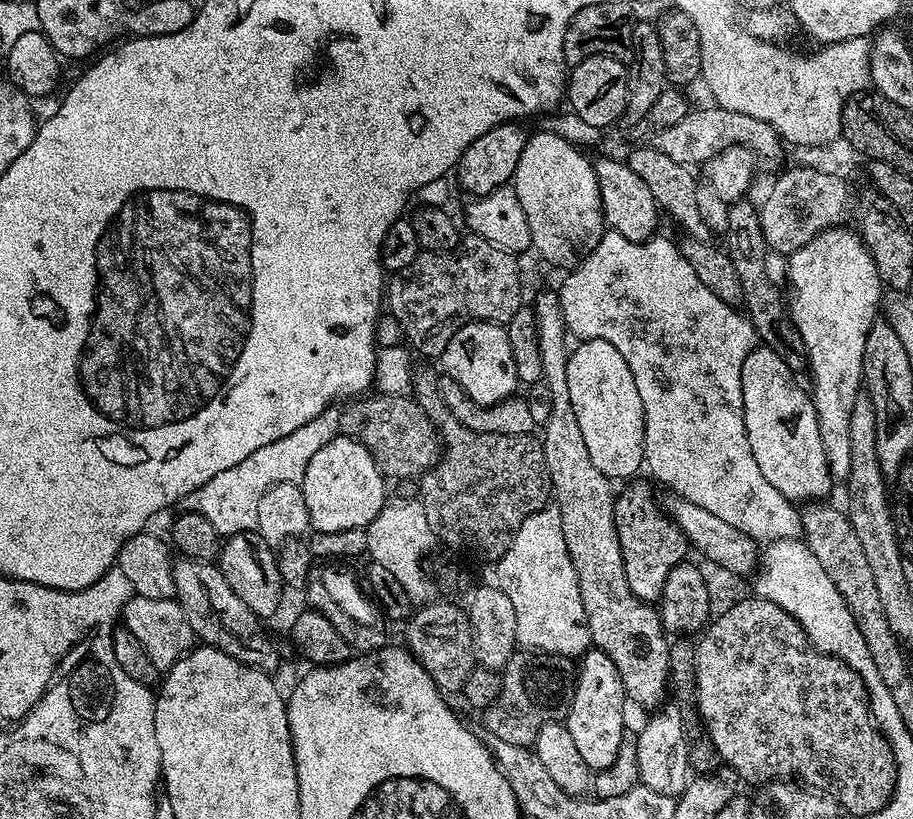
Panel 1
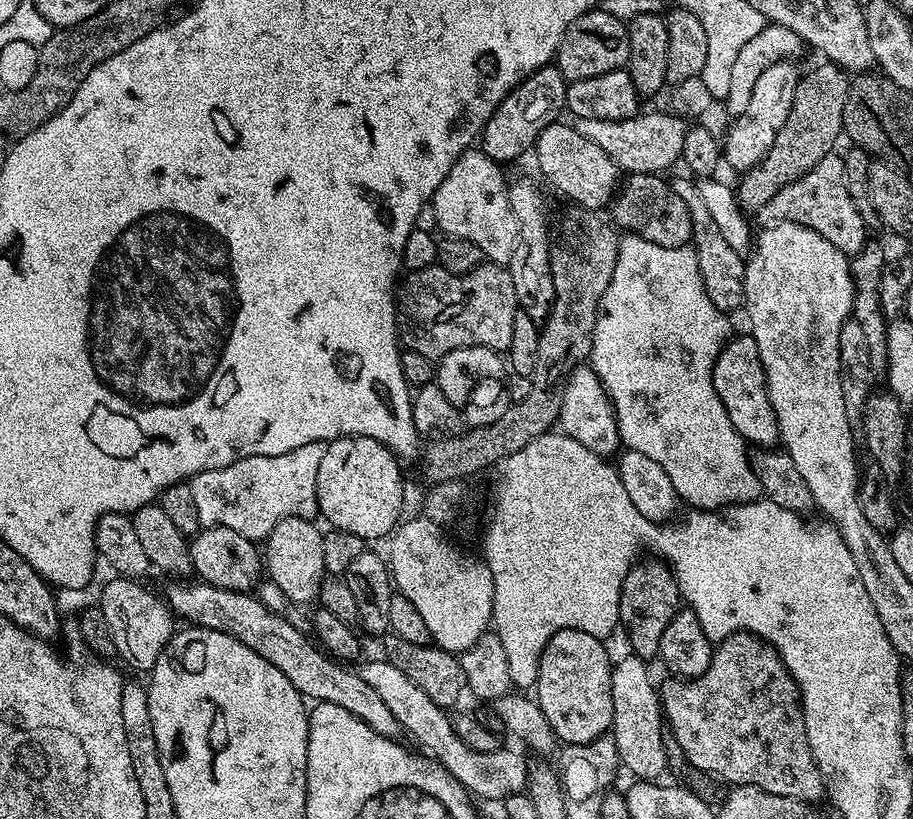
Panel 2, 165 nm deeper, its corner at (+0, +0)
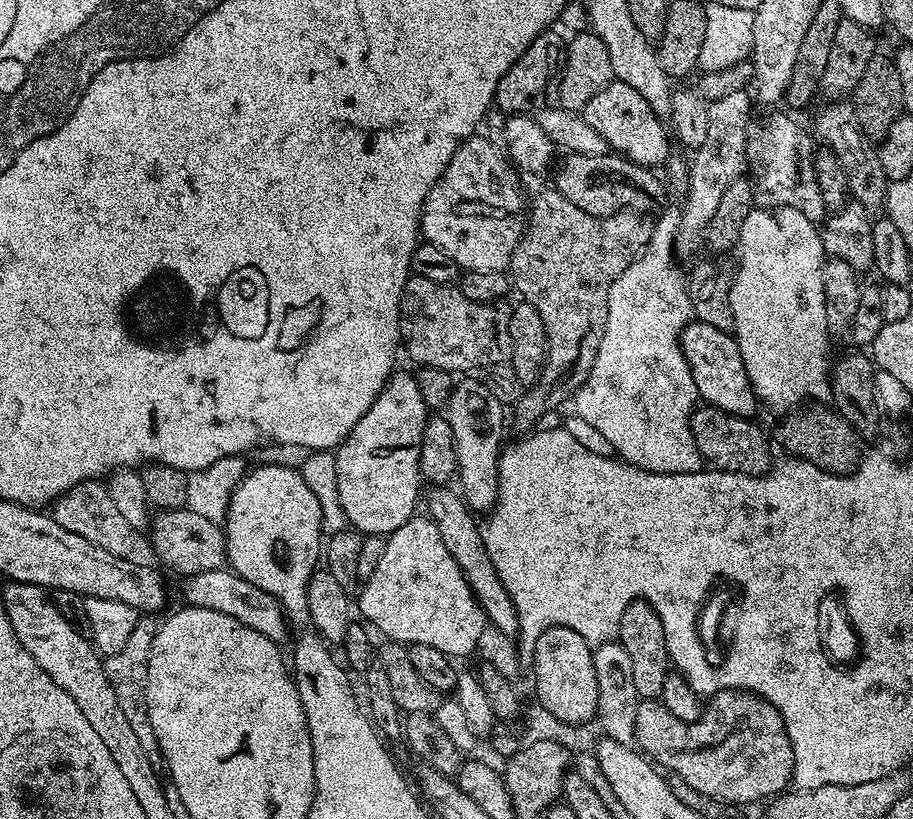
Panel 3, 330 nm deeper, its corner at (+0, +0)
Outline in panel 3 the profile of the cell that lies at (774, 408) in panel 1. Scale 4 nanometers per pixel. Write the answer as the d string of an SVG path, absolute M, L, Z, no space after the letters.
M693 319L680 336L680 349L688 359L696 395L705 405L722 410L729 416L755 417L758 409L756 391L750 386L746 362L742 362L738 342L732 332L723 332L718 330L718 326L706 326L706 322Z

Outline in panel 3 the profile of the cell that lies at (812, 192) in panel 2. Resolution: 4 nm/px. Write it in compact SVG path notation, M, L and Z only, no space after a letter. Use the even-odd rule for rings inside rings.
M787 111L776 112L761 124L748 125L747 167L750 169L752 198L758 208L793 208L813 222L825 219L822 190L818 190L816 175L812 169L814 140L800 124L795 124ZM785 112L785 113L784 113ZM812 140L813 144L812 144ZM752 172L752 173L751 173Z

